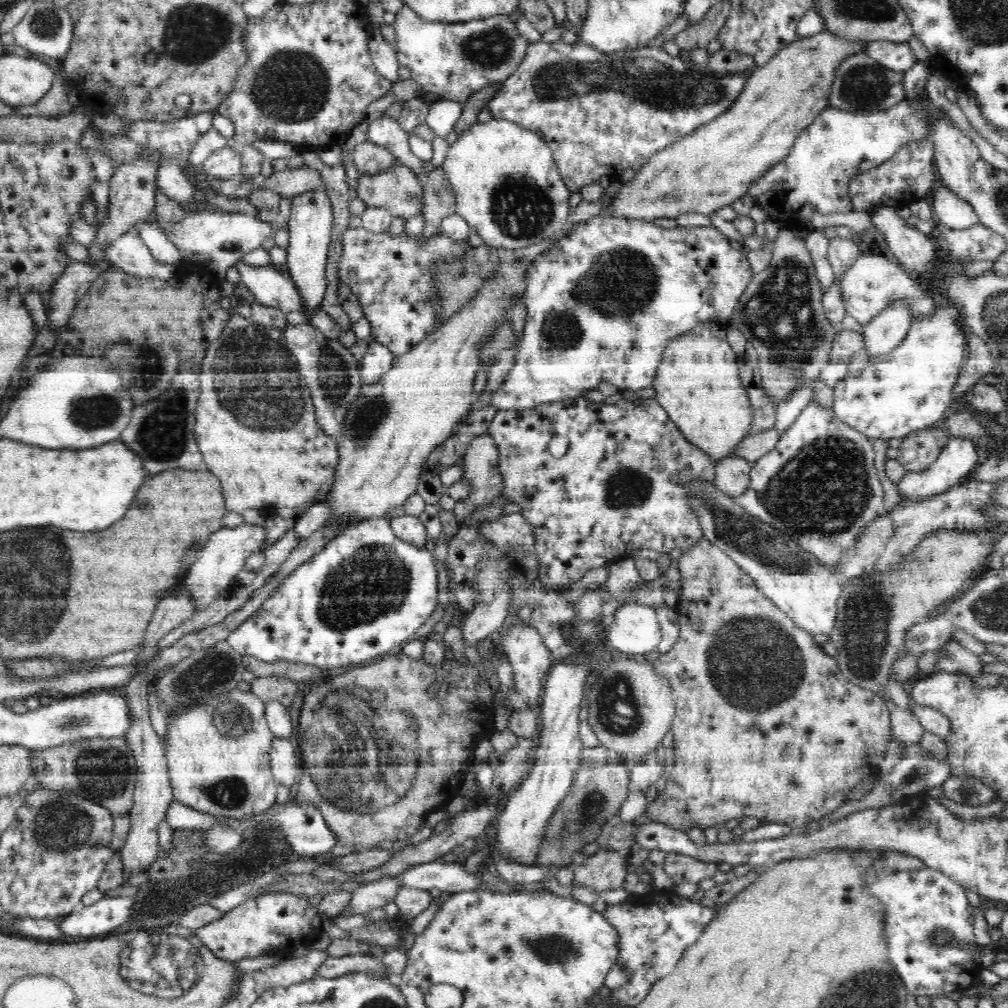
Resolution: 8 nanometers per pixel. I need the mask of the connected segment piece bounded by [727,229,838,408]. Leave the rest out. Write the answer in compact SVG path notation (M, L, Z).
M784 229L778 232L772 258L768 268L753 276L752 281L741 296L732 319L727 326L740 329L746 340L752 344L758 355L758 372L762 387L768 397L776 403L776 408L785 400L791 390L803 382L818 380L820 370L828 366L834 337L834 330L823 313L823 289L816 277L814 263L807 252L805 240L801 240L794 230Z

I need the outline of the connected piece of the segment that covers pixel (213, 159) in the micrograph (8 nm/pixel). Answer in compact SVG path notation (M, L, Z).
M226 145L224 148L216 150L202 164L202 168L206 175L220 180L241 174L242 153L240 153L240 147L232 148Z

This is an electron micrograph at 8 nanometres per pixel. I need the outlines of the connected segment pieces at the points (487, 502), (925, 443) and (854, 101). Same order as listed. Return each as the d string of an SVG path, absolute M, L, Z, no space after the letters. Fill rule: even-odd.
M484 432L480 436L476 436L470 446L466 448L464 456L462 456L462 465L464 465L464 470L462 470L462 479L466 479L469 484L471 484L471 494L468 497L462 498L455 503L453 509L454 515L456 515L456 521L458 521L458 527L464 525L464 527L476 527L476 532L481 534L481 529L479 526L484 522L478 521L478 519L472 519L473 510L478 507L492 506L492 502L496 500L497 497L502 495L502 490L504 490L504 483L502 482L502 477L500 476L500 471L498 470L498 451L494 439Z
M940 424L915 430L902 437L896 459L907 471L921 471L938 458L949 437Z
M866 52L852 54L844 58L838 68L830 88L829 106L850 112L881 111L892 108L907 98L903 87L904 72L886 68Z

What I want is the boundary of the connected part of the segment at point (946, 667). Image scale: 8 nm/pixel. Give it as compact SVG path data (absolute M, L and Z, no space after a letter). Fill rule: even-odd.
M957 641L946 642L940 651L934 672L964 673L971 677L980 675L983 666L980 657L962 647Z

